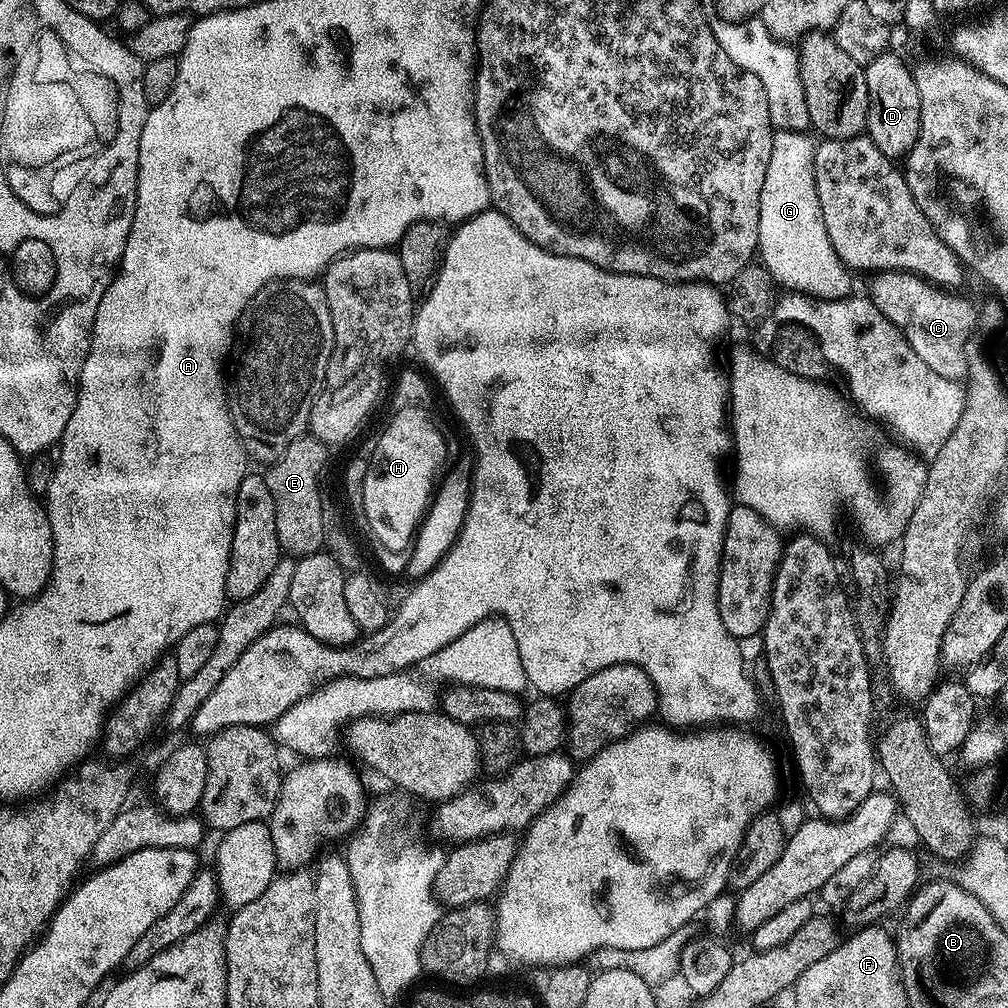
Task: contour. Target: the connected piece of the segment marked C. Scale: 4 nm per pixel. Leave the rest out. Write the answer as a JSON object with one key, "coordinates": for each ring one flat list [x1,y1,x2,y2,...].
{"coordinates":[[877,272,871,280,870,298,874,306,898,326,914,354,944,378,960,380,968,366,968,339,972,336,972,327,975,329,978,324,978,312,975,307,972,309,971,302,913,272]]}

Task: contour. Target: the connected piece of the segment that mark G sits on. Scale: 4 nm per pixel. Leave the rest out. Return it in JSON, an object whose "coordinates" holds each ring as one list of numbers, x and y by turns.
{"coordinates":[[779,129,772,135,770,161,766,166,765,181,762,184,762,197,759,202,759,255,763,267,765,267,772,276,775,283,778,283,783,289,789,291,801,292,804,295,812,296,819,300,843,300,847,299,853,293,851,271,845,266,837,251,830,243,829,234,826,232,826,224,822,217,822,208,818,201,817,182,814,178,813,154,815,152,815,141,810,140,807,133,794,132,788,129]]}

